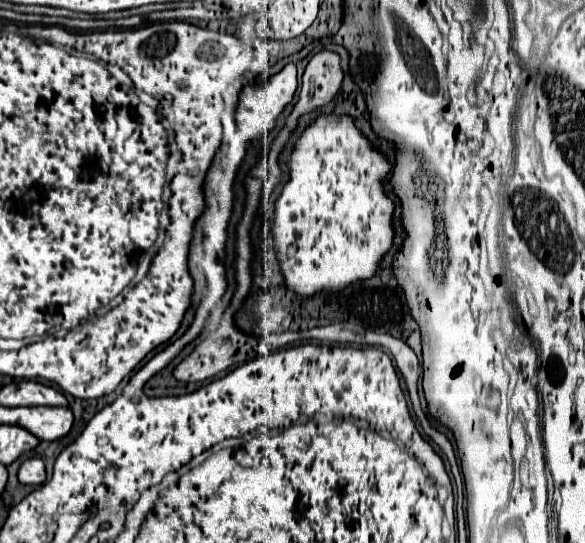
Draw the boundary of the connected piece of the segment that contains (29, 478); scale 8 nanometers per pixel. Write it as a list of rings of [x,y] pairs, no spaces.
[[[28,459],[20,465],[18,469],[18,479],[20,483],[24,485],[40,485],[44,479],[46,479],[46,473],[44,473],[44,463],[42,459]]]

